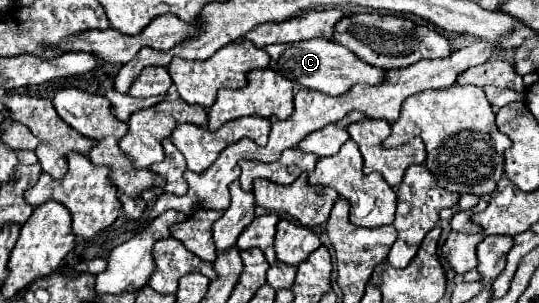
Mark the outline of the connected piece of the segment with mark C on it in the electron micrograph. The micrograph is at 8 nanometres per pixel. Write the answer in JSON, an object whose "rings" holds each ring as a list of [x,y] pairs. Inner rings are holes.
{"rings":[[[311,38],[303,42],[291,42],[291,44],[271,44],[271,46],[265,46],[265,52],[271,58],[269,62],[271,70],[283,74],[291,82],[297,82],[305,88],[311,88],[329,96],[345,94],[355,84],[375,86],[385,78],[385,70],[375,68],[367,62],[361,62],[351,50],[327,38]]]}

